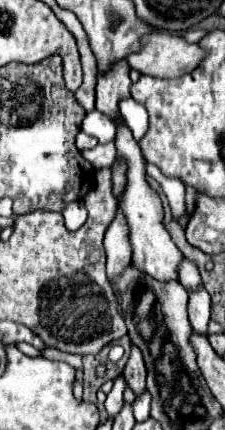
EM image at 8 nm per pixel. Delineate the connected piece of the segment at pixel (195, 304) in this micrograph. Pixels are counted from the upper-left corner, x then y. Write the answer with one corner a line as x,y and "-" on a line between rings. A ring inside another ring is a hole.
201,288
199,292
189,292
191,300
189,300
189,316
191,316
191,324
193,330
201,336
209,336
207,332
207,324
209,324
209,294
205,288

